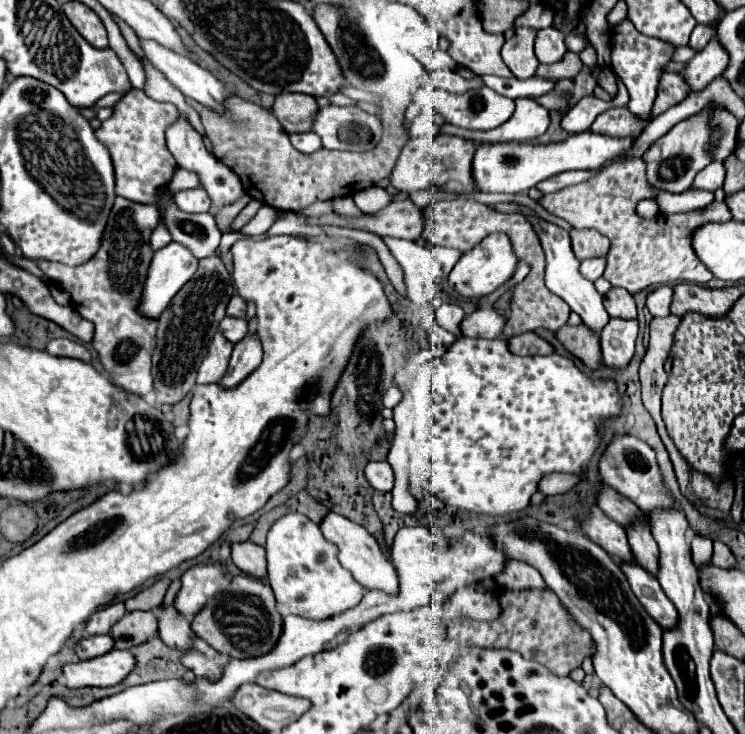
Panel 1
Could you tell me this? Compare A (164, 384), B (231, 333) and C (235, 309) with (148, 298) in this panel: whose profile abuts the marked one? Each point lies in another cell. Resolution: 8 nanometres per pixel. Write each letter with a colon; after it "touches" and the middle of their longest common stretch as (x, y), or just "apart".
A: touches (179, 289)
B: apart
C: apart

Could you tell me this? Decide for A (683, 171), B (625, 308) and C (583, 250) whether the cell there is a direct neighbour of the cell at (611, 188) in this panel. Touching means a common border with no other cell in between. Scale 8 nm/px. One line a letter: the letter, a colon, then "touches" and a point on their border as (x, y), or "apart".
A: touches (646, 172)
B: touches (624, 289)
C: touches (597, 232)

